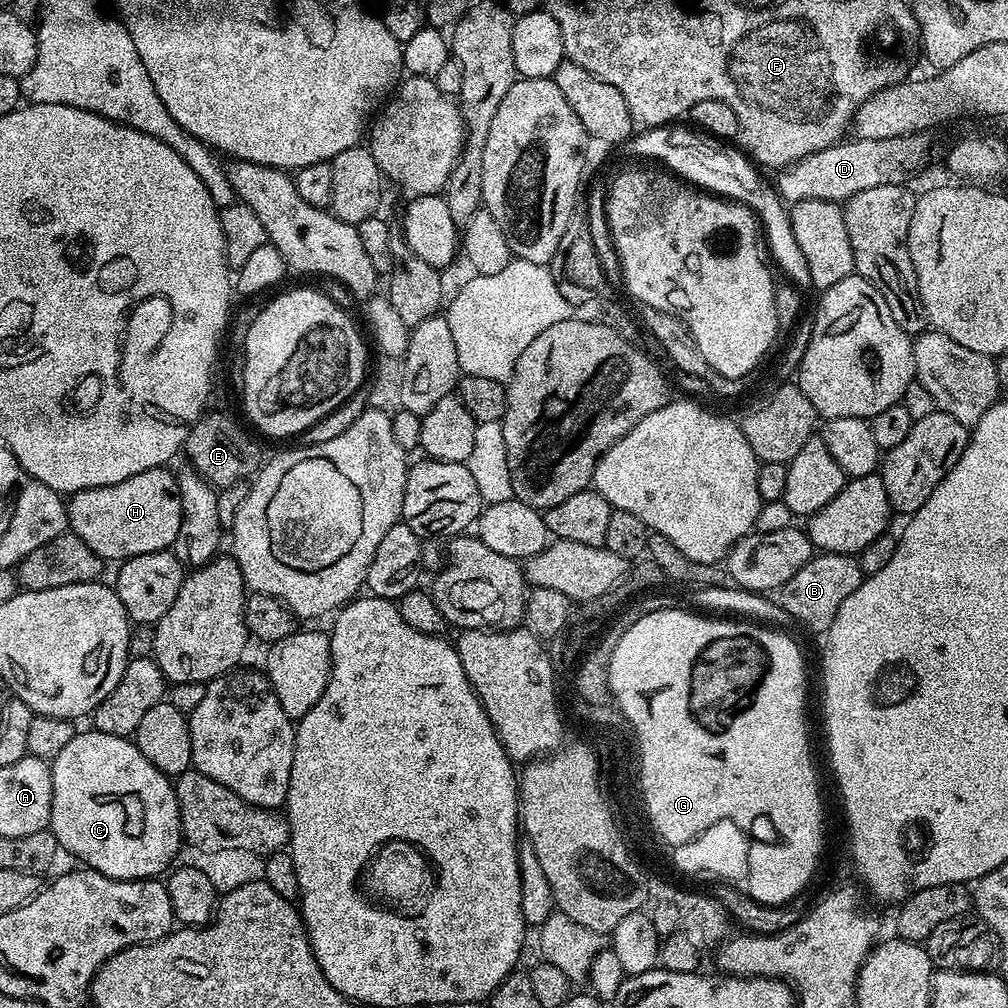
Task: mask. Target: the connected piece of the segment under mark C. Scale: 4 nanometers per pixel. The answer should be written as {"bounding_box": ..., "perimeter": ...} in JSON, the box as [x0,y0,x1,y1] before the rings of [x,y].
{"bounding_box":[50,730,184,880],"perimeter":[[[95,730],[87,731],[77,731],[76,736],[70,738],[69,744],[50,761],[52,781],[54,782],[51,832],[56,836],[57,842],[65,853],[68,851],[70,855],[77,856],[81,865],[93,868],[95,872],[101,872],[110,878],[118,878],[119,880],[150,880],[163,877],[177,863],[176,855],[179,854],[180,844],[182,845],[184,840],[175,783],[166,774],[162,774],[162,770],[158,770],[158,766],[154,766],[154,762],[146,762],[146,758],[142,758],[142,750],[138,750],[136,743],[129,737],[102,734]]]}

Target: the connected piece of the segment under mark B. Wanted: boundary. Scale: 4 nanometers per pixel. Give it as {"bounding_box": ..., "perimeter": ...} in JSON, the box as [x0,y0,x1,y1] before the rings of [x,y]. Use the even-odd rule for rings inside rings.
{"bounding_box":[778,552,861,634],"perimeter":[[[820,552],[813,555],[812,560],[806,562],[806,566],[802,566],[802,570],[798,570],[798,574],[794,574],[794,578],[790,578],[790,582],[786,582],[781,586],[778,590],[778,601],[796,624],[797,622],[805,624],[810,631],[824,634],[827,633],[830,622],[834,622],[834,614],[838,614],[842,602],[846,602],[846,598],[850,598],[850,594],[854,594],[854,590],[858,590],[861,579],[860,561],[856,556]]]}

